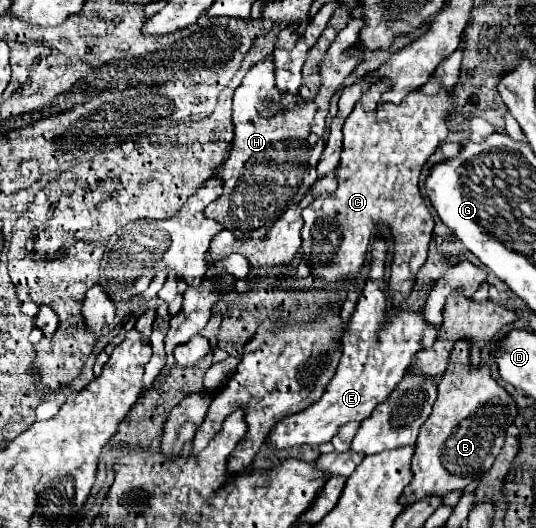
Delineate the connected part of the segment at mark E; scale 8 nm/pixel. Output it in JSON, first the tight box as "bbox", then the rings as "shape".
{"bbox":[269,235,437,449],"shape":[[[379,235],[371,245],[371,265],[365,287],[359,295],[355,313],[347,333],[343,335],[343,357],[337,367],[335,377],[327,385],[321,399],[309,405],[305,411],[281,419],[269,435],[273,449],[287,449],[297,445],[321,445],[333,439],[341,425],[349,421],[363,421],[371,411],[383,403],[389,393],[395,389],[399,379],[403,379],[407,367],[411,367],[415,353],[423,347],[431,347],[437,337],[437,327],[425,323],[421,313],[415,311],[387,311],[387,293],[385,293],[385,259],[387,259],[387,241]]]}

